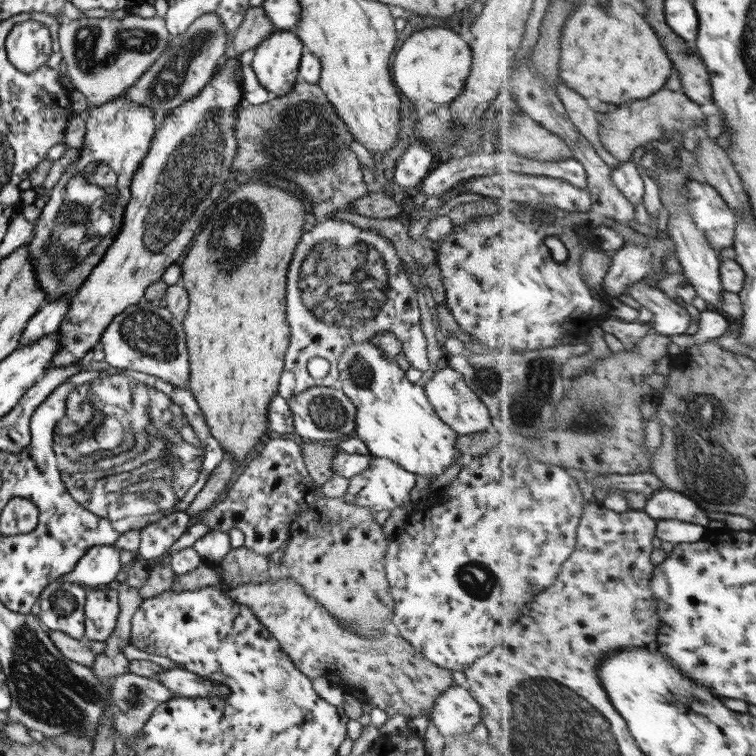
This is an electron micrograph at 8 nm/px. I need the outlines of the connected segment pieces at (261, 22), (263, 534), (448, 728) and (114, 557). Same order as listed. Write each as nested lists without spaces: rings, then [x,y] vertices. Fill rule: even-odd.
[[[249,6],[239,26],[234,30],[231,40],[235,54],[240,55],[254,49],[274,28],[275,26],[265,16],[265,12],[260,6]]]
[[[283,436],[264,439],[262,451],[244,467],[223,500],[201,512],[191,523],[202,523],[208,530],[237,528],[243,533],[244,546],[262,555],[280,550],[288,537],[289,525],[307,510],[314,484],[301,459],[299,444]]]
[[[458,686],[450,687],[433,701],[429,717],[439,734],[461,736],[479,723],[480,706],[469,692]]]
[[[95,545],[80,556],[71,572],[63,574],[58,579],[85,586],[104,586],[115,580],[120,569],[124,567],[119,563],[118,548],[114,545]]]

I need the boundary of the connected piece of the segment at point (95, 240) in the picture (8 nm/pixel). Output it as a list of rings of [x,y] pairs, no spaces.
[[[124,96],[115,98],[97,108],[84,112],[85,135],[78,157],[47,194],[47,201],[39,217],[32,223],[33,235],[24,248],[34,271],[34,280],[47,294],[46,300],[57,300],[61,294],[73,293],[79,288],[91,270],[100,262],[107,247],[120,230],[125,208],[129,203],[129,183],[140,163],[146,158],[153,135],[153,112],[143,104],[135,104]]]

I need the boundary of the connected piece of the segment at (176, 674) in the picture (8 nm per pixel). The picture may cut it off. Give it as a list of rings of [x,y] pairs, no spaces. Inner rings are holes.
[[[178,666],[158,672],[153,678],[173,697],[193,698],[210,696],[228,696],[228,689],[222,685],[209,683],[198,675],[181,670]]]

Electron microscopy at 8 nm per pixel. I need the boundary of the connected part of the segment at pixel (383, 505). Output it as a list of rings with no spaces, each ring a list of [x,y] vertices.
[[[372,456],[367,464],[367,468],[361,474],[355,474],[347,480],[347,490],[340,498],[347,503],[353,503],[357,506],[365,506],[369,511],[379,512],[380,510],[390,511],[392,508],[401,507],[409,500],[409,490],[415,484],[414,474],[403,470],[395,462],[387,458]]]

